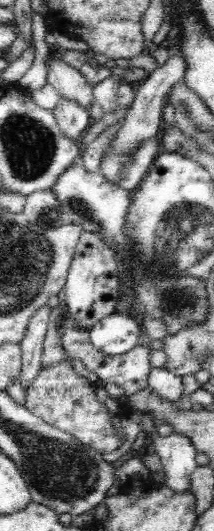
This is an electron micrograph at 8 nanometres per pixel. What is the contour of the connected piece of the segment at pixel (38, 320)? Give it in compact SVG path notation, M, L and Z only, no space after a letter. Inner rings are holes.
M47 305L33 313L33 316L29 319L25 336L19 344L22 356L19 379L25 393L33 384L33 380L35 380L40 370L43 369L41 368L41 361L49 316L51 316L51 312Z

